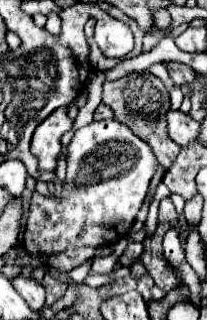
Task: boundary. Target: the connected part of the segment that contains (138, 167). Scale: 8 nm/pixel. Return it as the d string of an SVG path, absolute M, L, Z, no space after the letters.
M93 121L75 131L67 145L67 177L61 197L43 197L37 191L31 195L23 233L25 251L45 267L47 257L61 251L115 245L131 231L155 169L151 147L119 121Z

